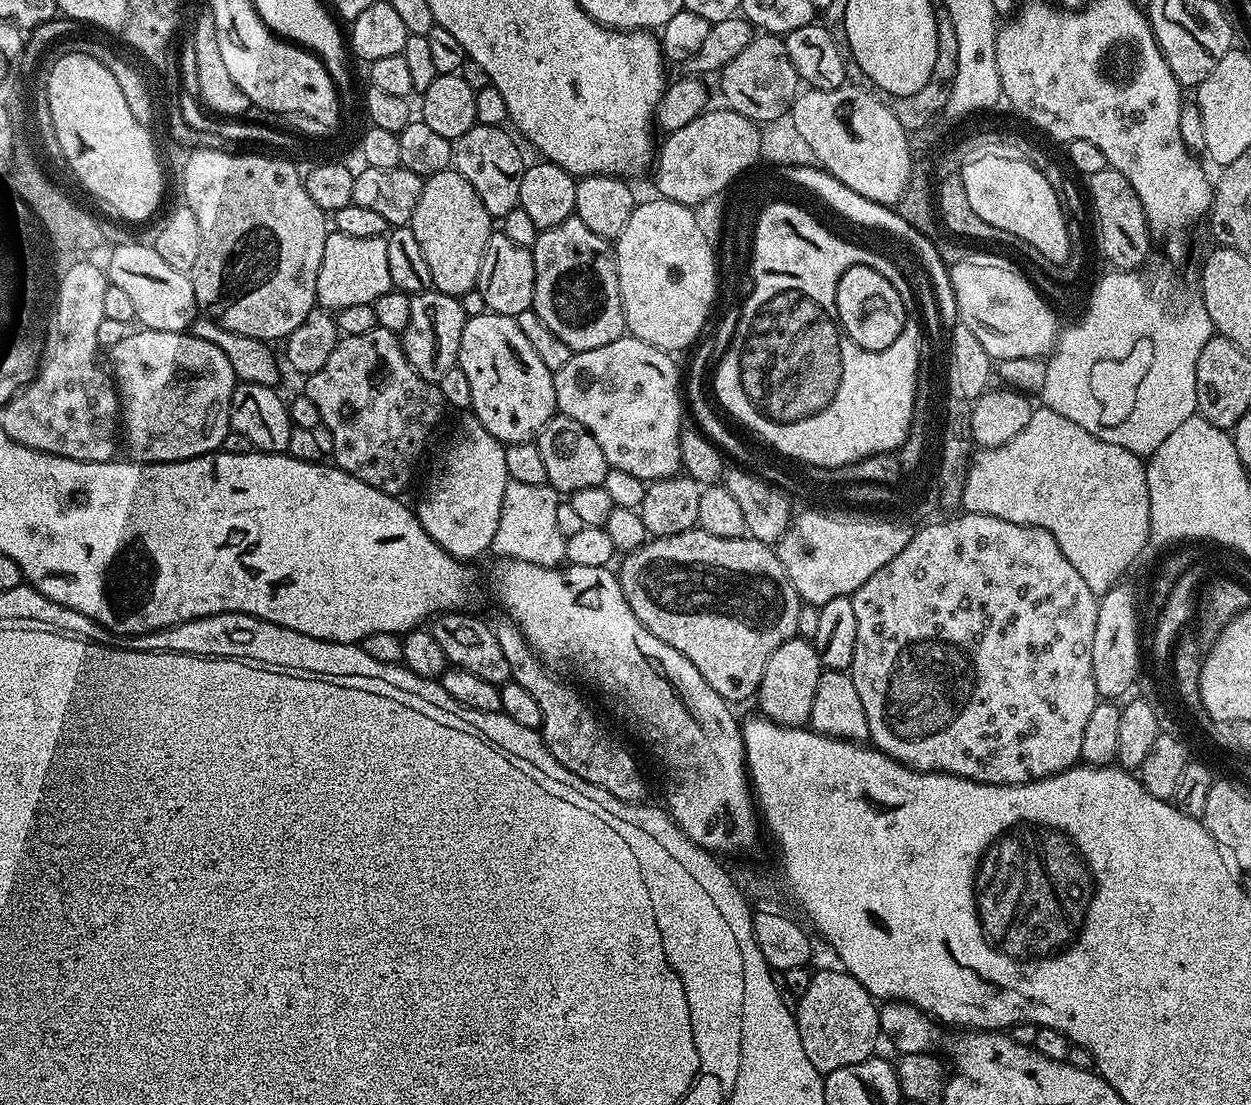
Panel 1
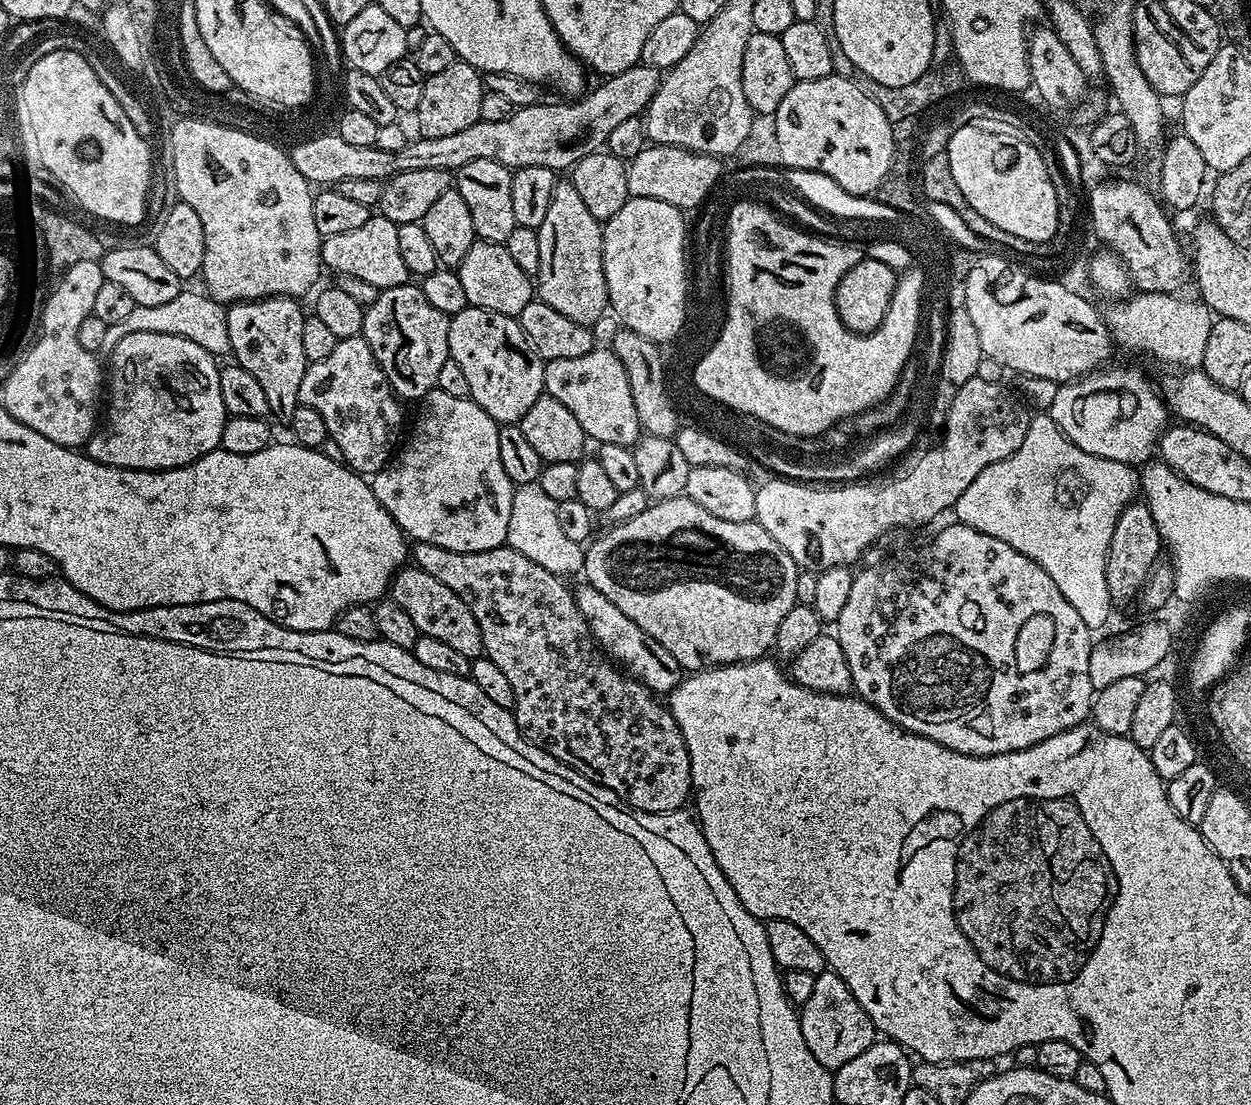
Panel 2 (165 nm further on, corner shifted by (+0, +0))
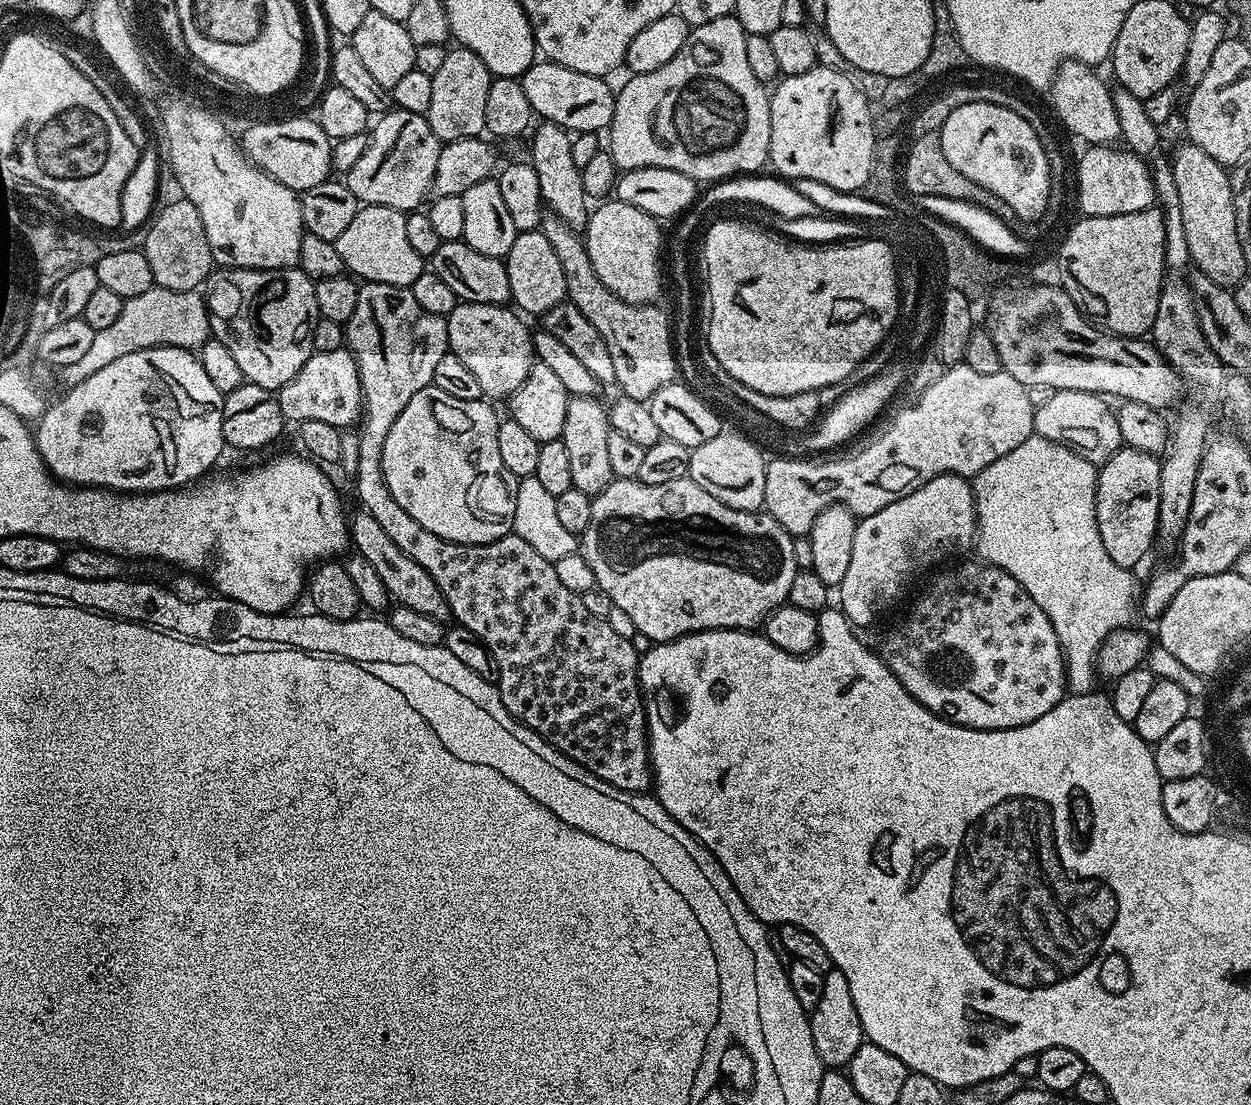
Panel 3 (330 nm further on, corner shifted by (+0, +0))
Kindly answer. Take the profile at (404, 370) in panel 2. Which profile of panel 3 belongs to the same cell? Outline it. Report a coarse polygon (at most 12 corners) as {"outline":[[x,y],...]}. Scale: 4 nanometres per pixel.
{"outline":[[364,282],[356,496],[500,671],[514,719],[623,792],[654,781],[641,653],[523,538],[438,538],[382,446],[450,351]]}

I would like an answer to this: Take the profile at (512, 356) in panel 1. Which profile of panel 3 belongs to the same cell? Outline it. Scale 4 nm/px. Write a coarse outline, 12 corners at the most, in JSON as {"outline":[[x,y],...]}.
{"outline":[[457,302],[449,349],[481,393],[526,382],[533,333],[511,307]]}

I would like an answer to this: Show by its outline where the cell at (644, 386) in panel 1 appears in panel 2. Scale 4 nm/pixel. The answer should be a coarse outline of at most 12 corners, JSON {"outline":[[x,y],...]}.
{"outline":[[611,347],[544,365],[597,445],[635,445],[634,394]]}

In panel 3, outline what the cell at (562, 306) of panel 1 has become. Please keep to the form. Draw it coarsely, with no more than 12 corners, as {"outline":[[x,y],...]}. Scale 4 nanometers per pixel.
{"outline":[[537,123],[530,163],[545,205],[571,228],[590,215],[572,136]]}

